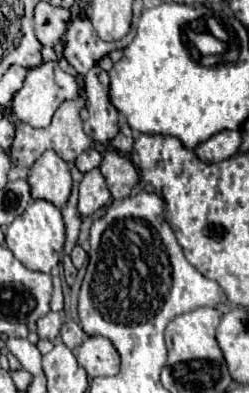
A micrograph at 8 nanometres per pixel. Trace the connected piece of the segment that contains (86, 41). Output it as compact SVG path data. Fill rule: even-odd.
M74 19L66 31L66 47L64 47L64 57L66 61L80 73L84 75L92 65L96 65L104 55L108 55L114 49L124 49L126 45L132 43L134 39L134 25L130 33L124 37L124 45L120 43L104 43L92 23L86 19Z

